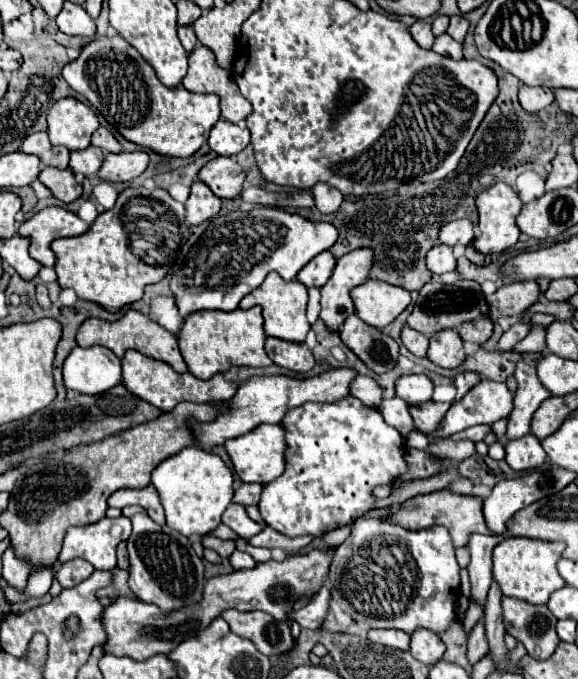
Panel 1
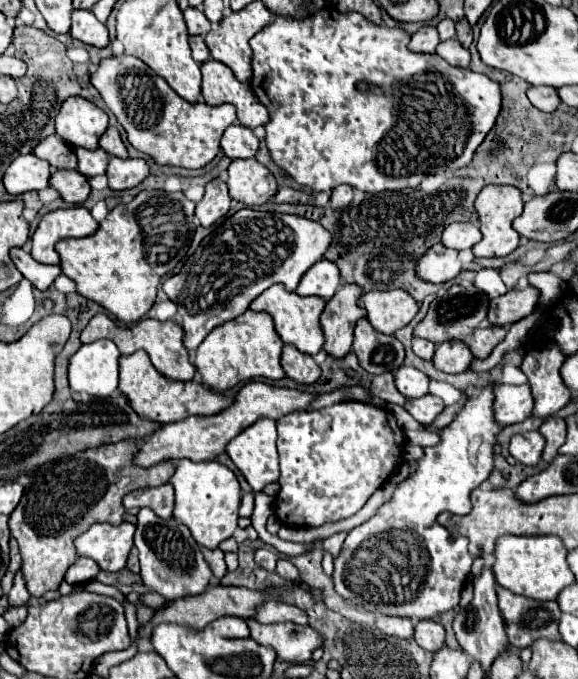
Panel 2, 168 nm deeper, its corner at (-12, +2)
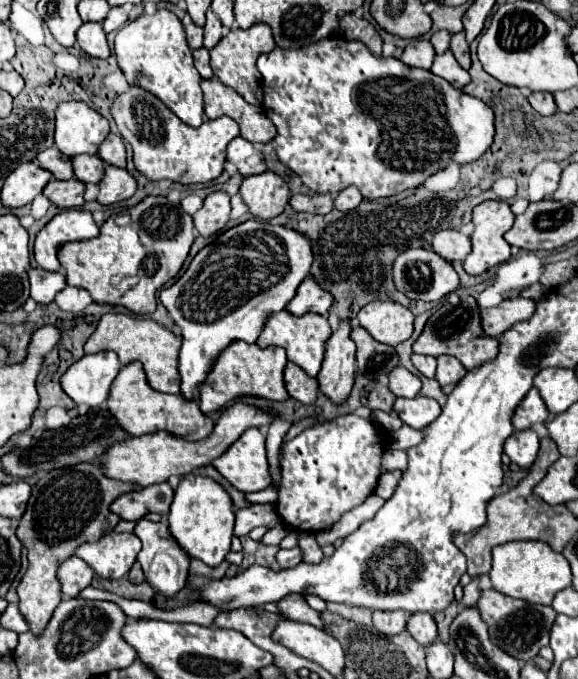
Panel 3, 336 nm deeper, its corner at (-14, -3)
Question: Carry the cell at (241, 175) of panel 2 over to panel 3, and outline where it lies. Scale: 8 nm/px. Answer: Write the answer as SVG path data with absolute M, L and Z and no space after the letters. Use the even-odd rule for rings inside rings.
M266 170L264 174L252 174L252 178L242 180L240 198L254 218L270 220L284 210L290 190L278 174Z

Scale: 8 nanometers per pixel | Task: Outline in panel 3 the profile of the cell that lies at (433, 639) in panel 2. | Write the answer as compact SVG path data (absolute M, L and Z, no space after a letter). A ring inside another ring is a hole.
M418 612L418 614L412 614L408 618L408 628L410 636L422 644L422 646L430 646L432 642L438 640L438 628L436 628L436 622L432 618L432 614L426 614L426 612Z

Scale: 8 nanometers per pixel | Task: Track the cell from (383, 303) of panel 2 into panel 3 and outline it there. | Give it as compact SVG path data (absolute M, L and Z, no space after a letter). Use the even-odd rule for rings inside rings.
M392 300L366 304L358 312L358 322L374 336L374 340L388 346L408 340L414 332L414 314L410 308Z

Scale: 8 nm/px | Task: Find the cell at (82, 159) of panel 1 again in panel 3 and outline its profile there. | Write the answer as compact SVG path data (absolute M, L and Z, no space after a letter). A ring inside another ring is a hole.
M80 154L72 158L72 166L74 166L74 176L82 182L92 182L98 184L100 178L104 176L104 160L98 156L88 156L88 154Z

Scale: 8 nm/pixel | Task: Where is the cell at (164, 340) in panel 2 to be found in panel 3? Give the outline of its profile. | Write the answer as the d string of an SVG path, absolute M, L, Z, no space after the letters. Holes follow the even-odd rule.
M104 314L94 330L94 334L88 338L84 352L94 354L98 350L112 350L118 354L122 364L130 364L132 360L138 360L144 364L146 378L150 386L158 392L168 394L180 394L180 372L178 372L178 350L180 350L182 338L170 332L168 328L160 326L158 322L150 318L132 318L124 314Z

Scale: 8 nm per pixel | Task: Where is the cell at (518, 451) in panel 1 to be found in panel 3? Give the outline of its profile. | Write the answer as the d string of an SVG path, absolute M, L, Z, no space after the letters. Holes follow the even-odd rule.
M516 430L504 444L504 452L520 468L530 468L540 450L540 438L534 430Z

